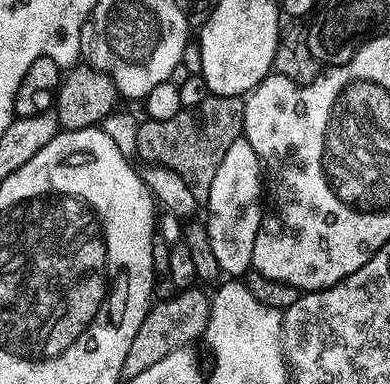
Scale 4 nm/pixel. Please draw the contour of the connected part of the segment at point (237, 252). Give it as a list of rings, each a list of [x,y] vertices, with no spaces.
[[[238,139],[225,150],[221,166],[217,166],[217,175],[205,201],[207,220],[205,227],[209,246],[217,257],[220,273],[227,278],[243,278],[252,271],[253,242],[257,242],[257,230],[261,226],[265,196],[265,173],[257,150],[249,146],[245,139]]]

